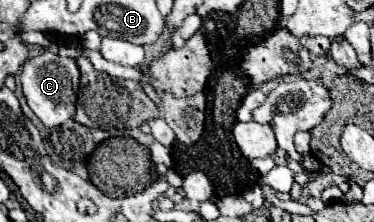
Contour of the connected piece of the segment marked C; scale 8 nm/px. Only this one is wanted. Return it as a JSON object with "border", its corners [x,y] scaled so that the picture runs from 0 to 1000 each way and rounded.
{"border":[[[115,234],[94,261],[78,261],[56,297],[56,396],[72,441],[72,468],[126,577],[163,568],[184,532],[195,532],[206,459],[195,387],[211,387],[211,306],[201,261],[163,261],[158,243]]]}

